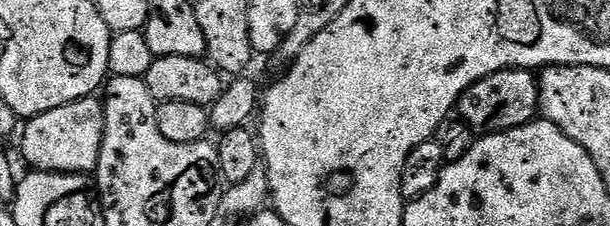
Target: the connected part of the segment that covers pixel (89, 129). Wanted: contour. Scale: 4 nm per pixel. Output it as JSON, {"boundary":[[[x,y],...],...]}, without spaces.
{"boundary":[[[80,98],[78,102],[63,104],[63,108],[51,108],[51,112],[28,119],[23,126],[19,149],[33,170],[50,170],[56,174],[89,174],[97,169],[104,127],[101,98]]]}

